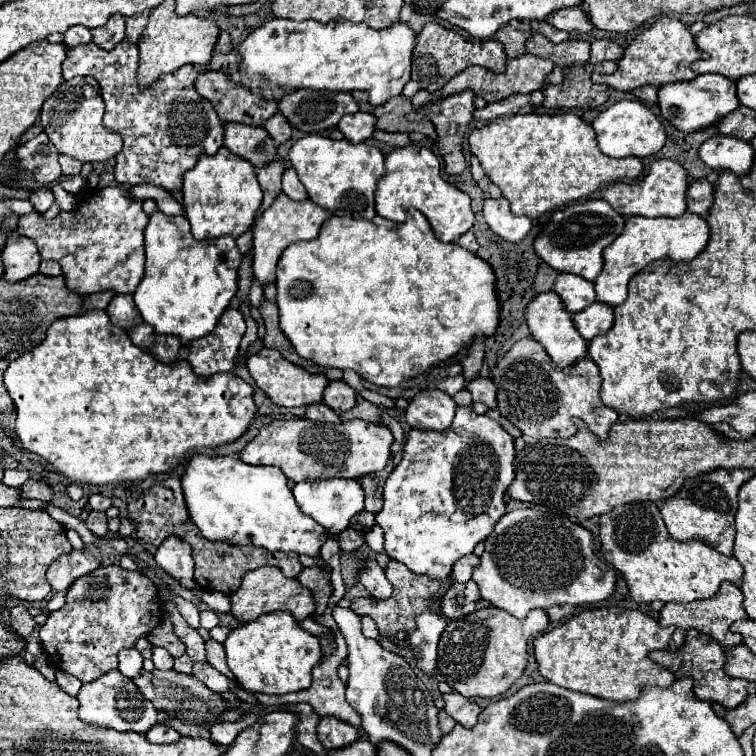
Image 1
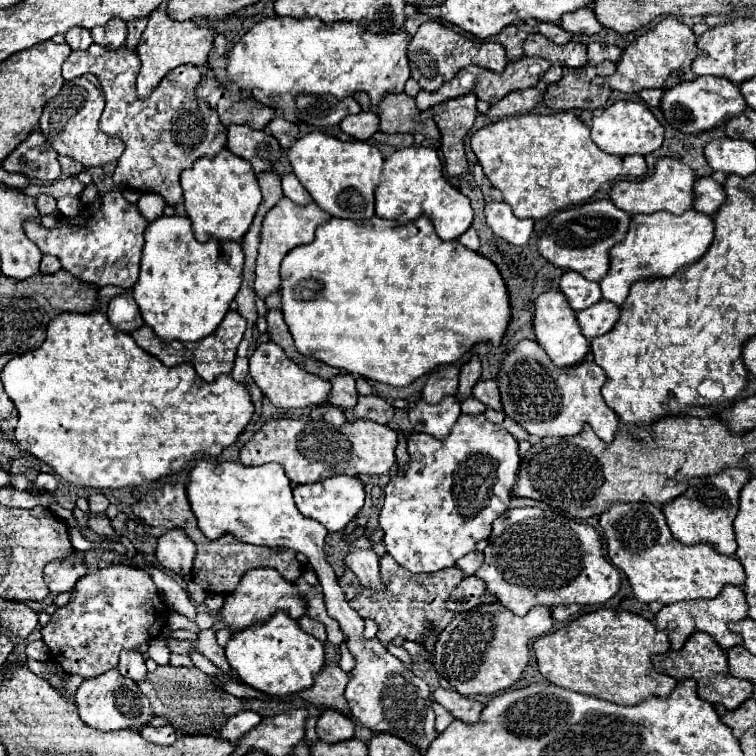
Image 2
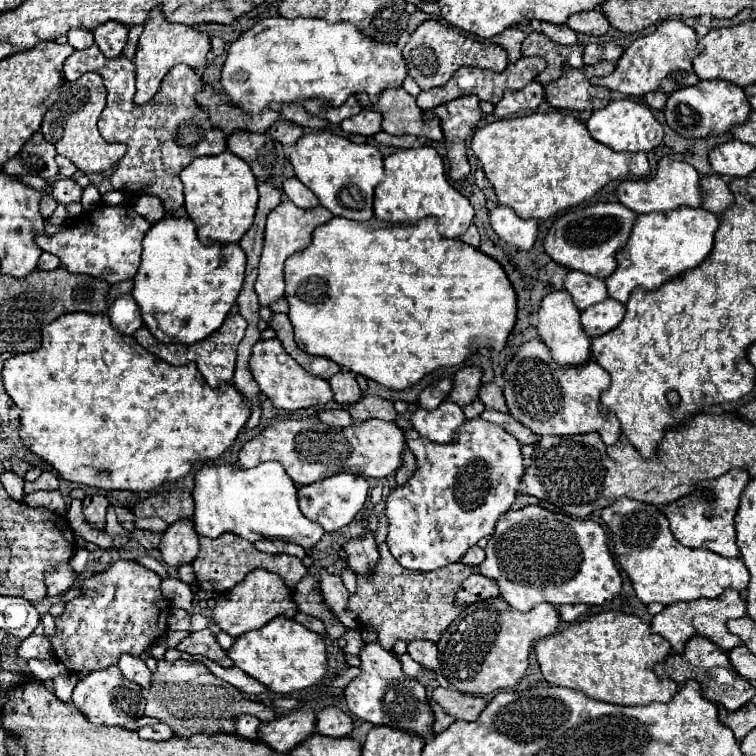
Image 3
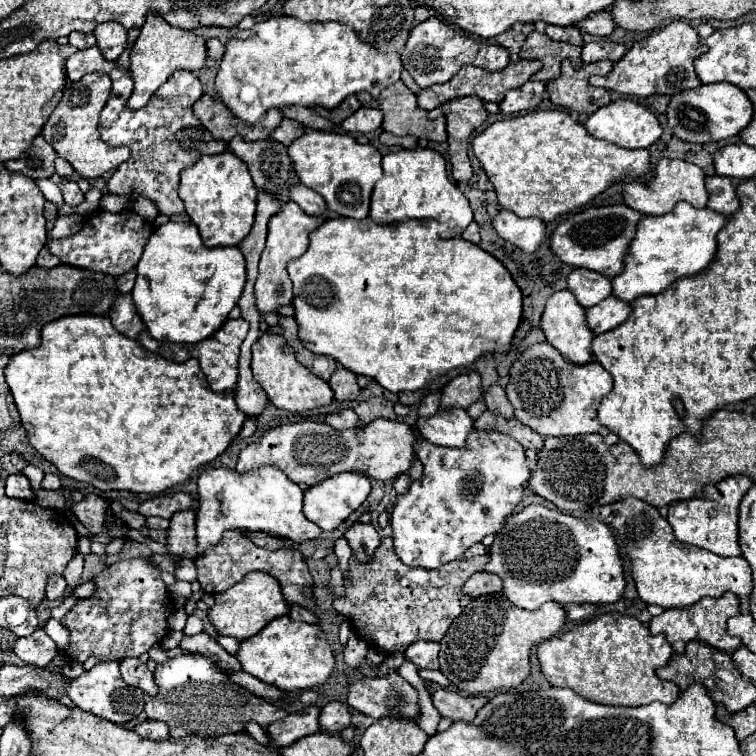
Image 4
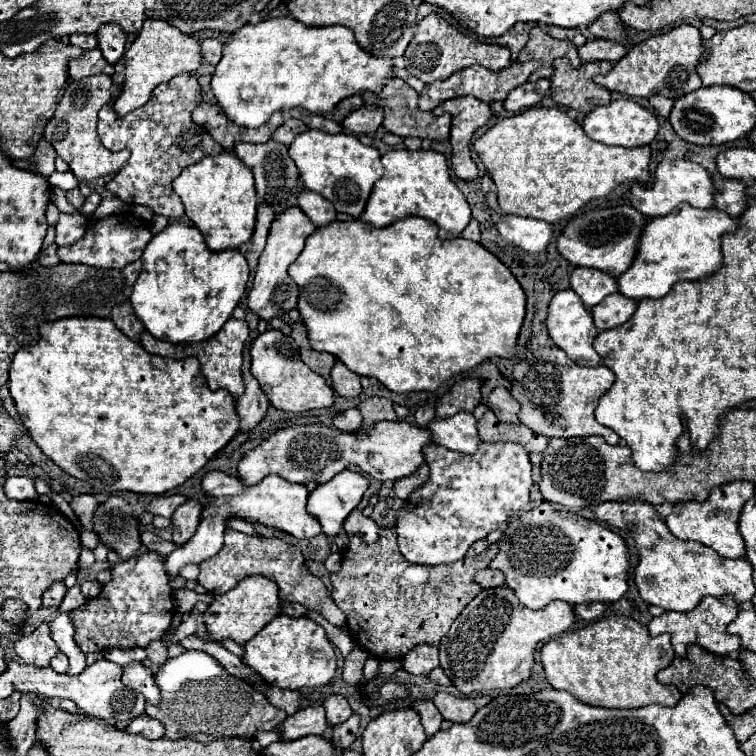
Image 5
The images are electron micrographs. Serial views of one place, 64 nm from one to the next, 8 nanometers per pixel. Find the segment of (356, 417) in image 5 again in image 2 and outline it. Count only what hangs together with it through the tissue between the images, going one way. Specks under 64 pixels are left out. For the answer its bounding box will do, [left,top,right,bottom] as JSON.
[310,404,346,426]

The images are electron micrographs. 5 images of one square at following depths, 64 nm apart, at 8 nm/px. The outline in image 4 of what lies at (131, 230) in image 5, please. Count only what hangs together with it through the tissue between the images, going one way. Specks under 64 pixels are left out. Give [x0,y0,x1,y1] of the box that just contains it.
[48,212,152,276]

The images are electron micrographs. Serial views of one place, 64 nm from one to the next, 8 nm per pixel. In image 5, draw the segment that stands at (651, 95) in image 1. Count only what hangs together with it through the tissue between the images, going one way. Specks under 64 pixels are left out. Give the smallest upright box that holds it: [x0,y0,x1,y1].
[648,96,674,118]

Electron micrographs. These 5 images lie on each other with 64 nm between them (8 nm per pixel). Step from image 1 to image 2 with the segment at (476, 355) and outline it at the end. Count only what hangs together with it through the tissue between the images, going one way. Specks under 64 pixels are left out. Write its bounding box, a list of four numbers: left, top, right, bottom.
[456,358,482,402]

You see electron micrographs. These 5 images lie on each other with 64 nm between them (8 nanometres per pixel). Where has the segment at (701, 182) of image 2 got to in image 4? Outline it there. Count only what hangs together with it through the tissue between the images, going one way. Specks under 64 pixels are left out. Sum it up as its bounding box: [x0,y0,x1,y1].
[706,176,740,216]

